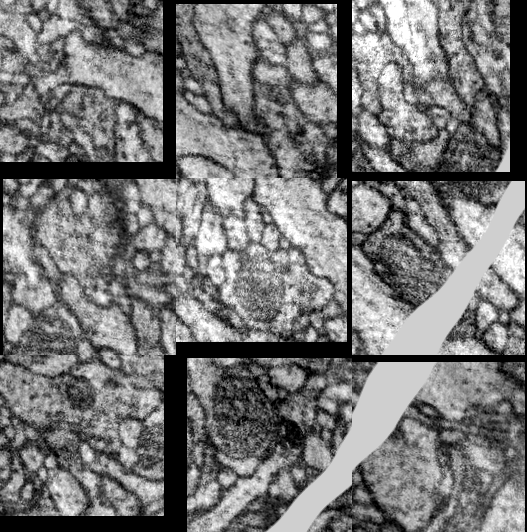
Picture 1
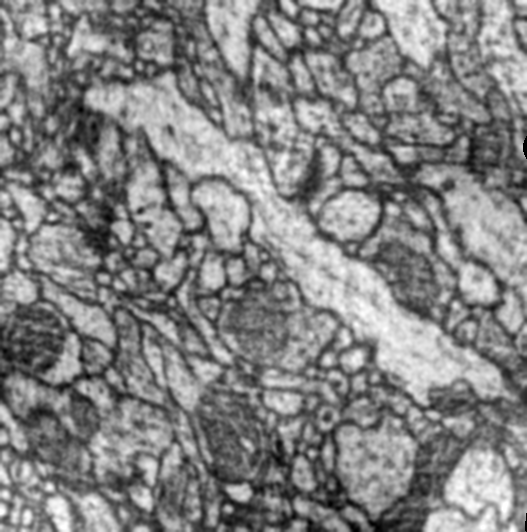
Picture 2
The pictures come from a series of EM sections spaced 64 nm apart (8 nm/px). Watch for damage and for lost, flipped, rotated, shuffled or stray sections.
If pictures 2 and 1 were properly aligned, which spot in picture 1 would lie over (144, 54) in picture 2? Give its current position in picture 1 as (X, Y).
(131, 43)

